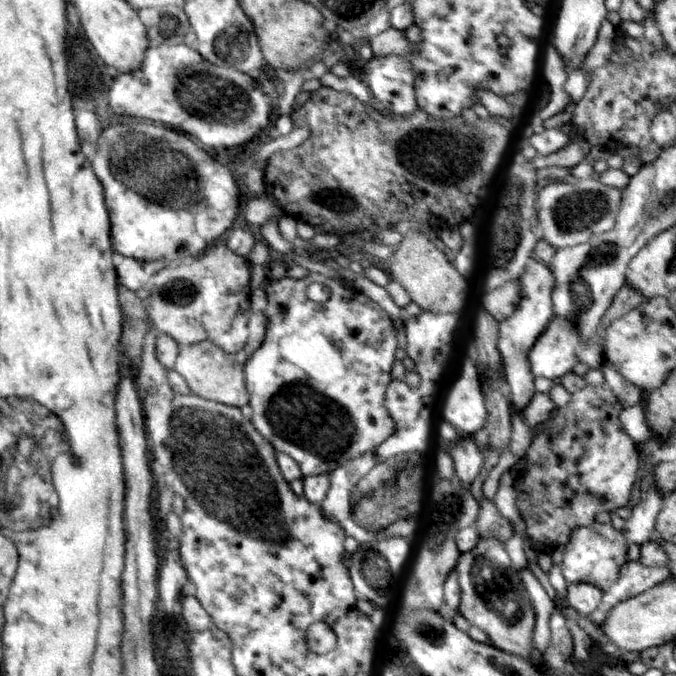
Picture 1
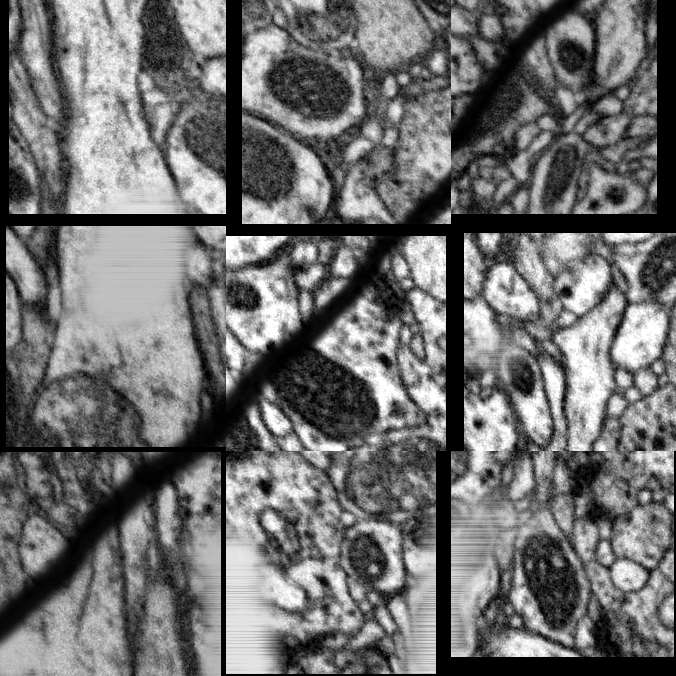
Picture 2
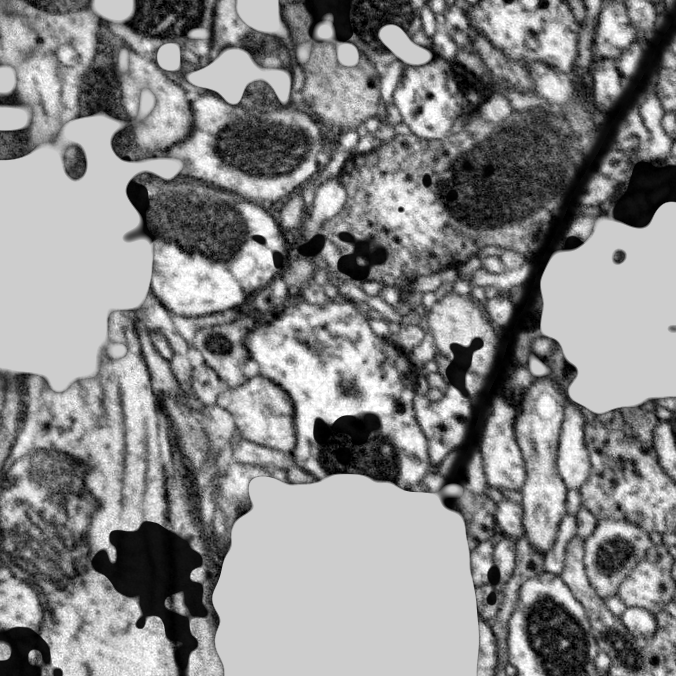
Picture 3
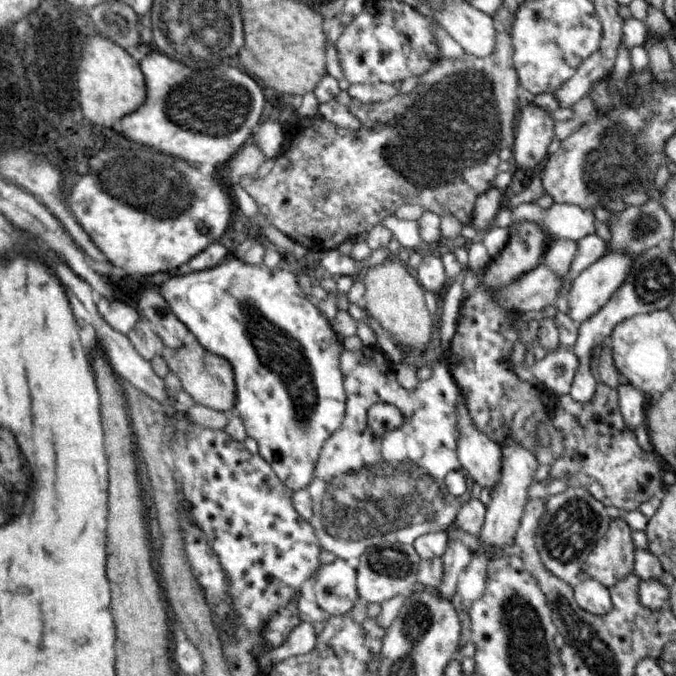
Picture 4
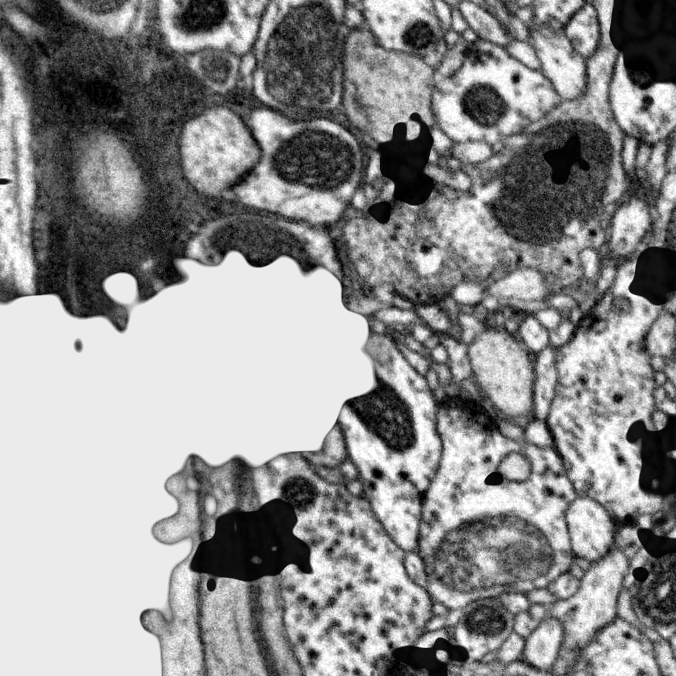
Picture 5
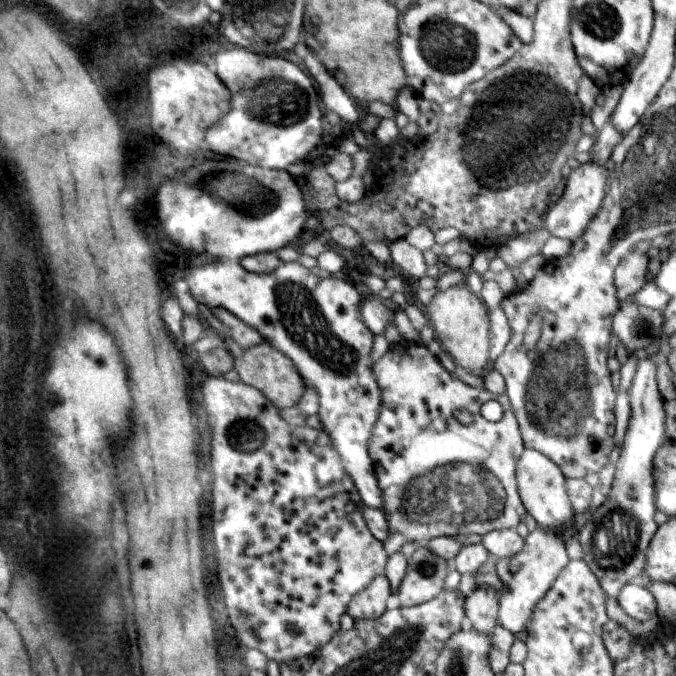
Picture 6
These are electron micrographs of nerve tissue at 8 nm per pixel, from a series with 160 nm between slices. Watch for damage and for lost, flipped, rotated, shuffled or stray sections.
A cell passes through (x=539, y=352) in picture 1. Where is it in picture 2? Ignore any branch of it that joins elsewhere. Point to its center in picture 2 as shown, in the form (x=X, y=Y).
(x=644, y=332)

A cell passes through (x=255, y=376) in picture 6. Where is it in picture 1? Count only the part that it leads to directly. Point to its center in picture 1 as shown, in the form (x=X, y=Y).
(x=213, y=374)

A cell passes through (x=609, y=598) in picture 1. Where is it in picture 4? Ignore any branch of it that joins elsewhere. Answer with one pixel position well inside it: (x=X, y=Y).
(x=600, y=652)

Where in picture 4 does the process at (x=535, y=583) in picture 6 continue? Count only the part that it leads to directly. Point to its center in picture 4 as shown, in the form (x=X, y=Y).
(x=503, y=516)

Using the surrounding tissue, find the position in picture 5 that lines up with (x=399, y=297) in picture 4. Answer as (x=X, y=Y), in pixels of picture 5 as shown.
(x=494, y=351)

